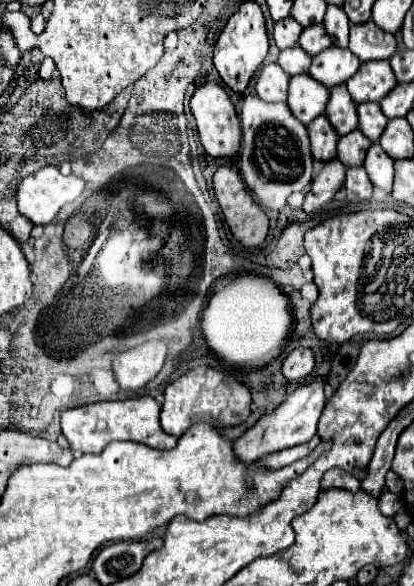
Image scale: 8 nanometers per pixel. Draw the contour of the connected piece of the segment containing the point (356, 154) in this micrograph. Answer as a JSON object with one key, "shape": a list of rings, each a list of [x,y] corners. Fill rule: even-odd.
{"shape":[[[352,130],[350,134],[340,136],[340,140],[338,140],[338,160],[348,168],[362,166],[370,146],[372,146],[372,142],[360,130]]]}

